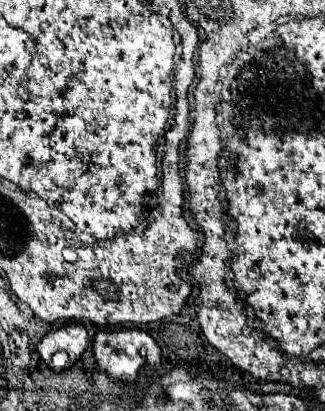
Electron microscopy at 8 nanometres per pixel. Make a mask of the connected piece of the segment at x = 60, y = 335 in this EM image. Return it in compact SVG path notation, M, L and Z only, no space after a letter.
M69 323L65 327L59 327L59 329L53 329L49 331L37 345L37 353L41 355L41 359L51 365L51 357L53 353L57 351L65 351L69 355L69 361L67 365L73 365L81 353L87 349L87 341L89 335L85 331L83 325L79 323Z

